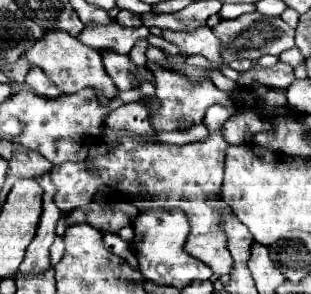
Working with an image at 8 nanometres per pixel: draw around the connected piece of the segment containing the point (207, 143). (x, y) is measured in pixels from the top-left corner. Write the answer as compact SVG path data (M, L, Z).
M210 106L204 118L210 136L204 142L174 146L160 142L152 144L138 138L122 136L106 156L92 158L94 168L88 168L86 162L64 162L60 166L54 166L50 176L56 186L56 206L62 210L62 214L70 214L72 210L90 204L96 194L104 192L108 196L130 200L138 208L138 212L184 210L190 220L188 244L184 244L184 250L192 258L212 266L214 274L228 274L232 268L232 256L226 248L226 238L218 228L218 214L206 204L206 196L210 194L210 190L222 188L228 144L224 142L220 130L228 118L230 112L224 106Z

